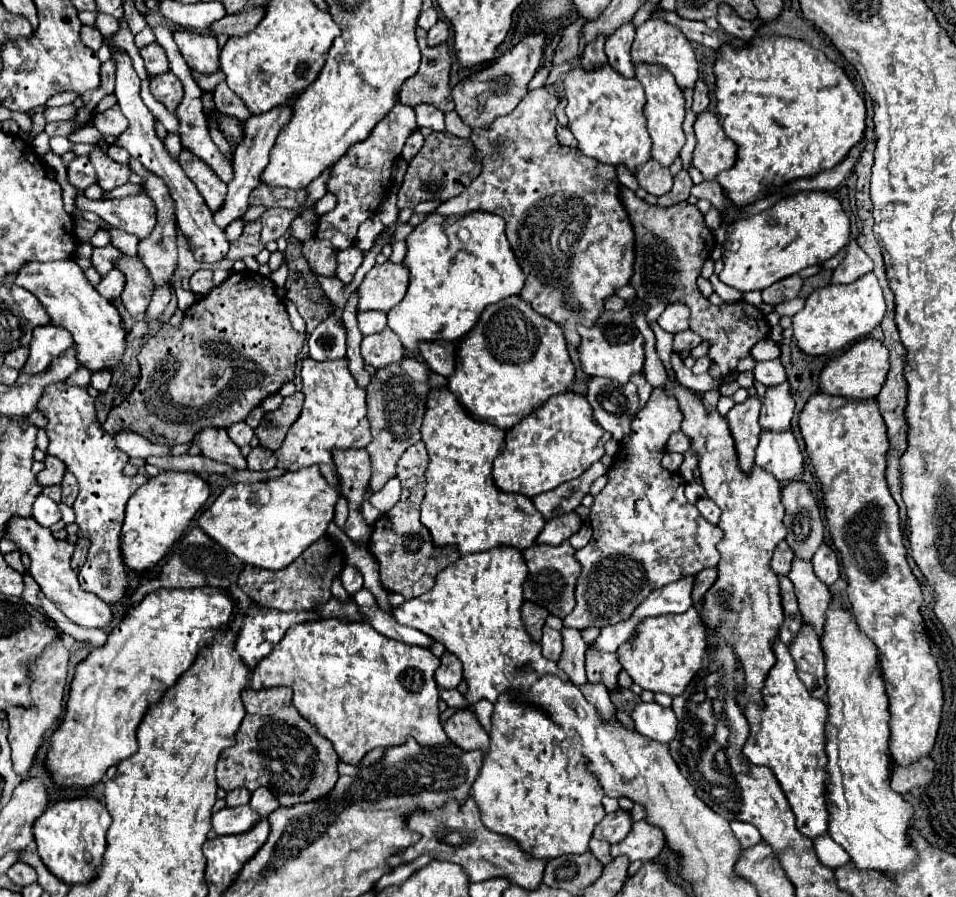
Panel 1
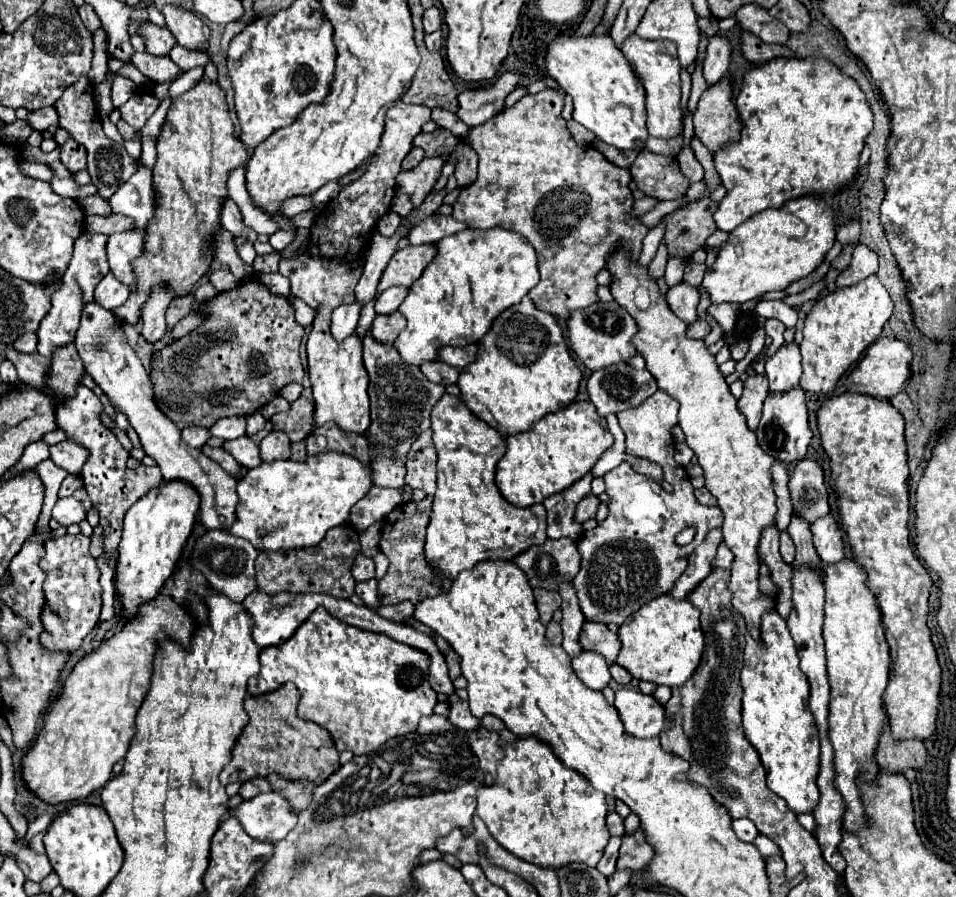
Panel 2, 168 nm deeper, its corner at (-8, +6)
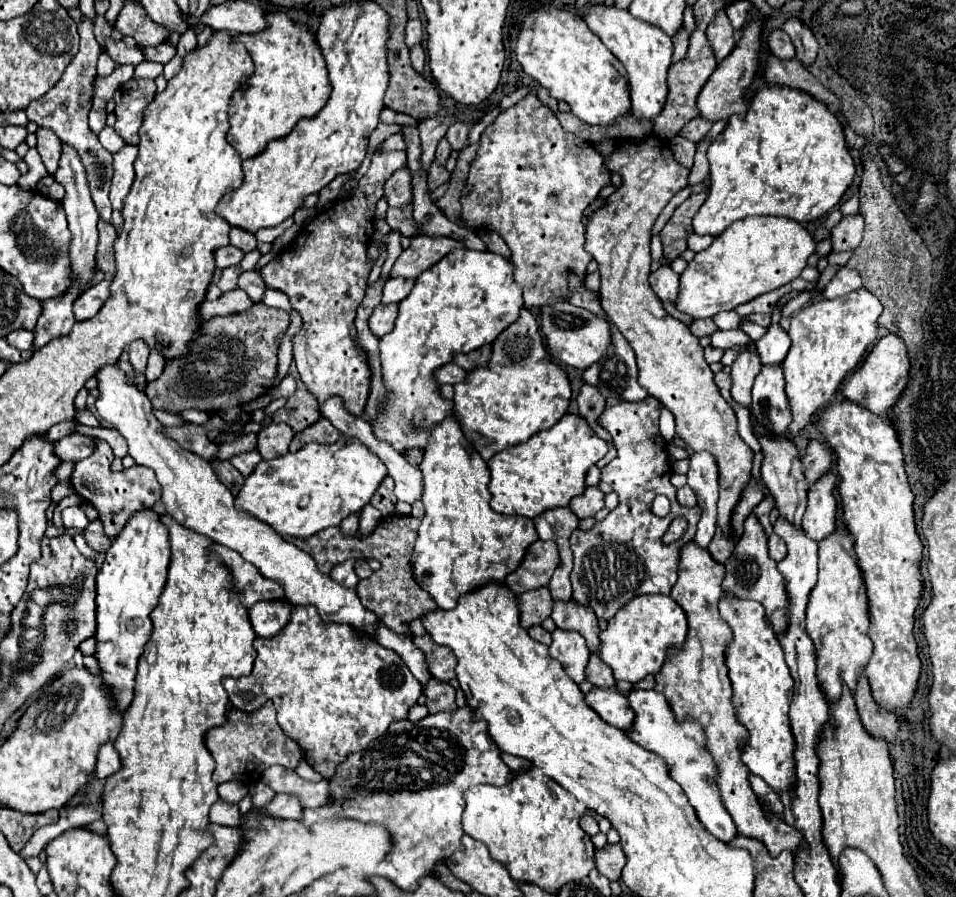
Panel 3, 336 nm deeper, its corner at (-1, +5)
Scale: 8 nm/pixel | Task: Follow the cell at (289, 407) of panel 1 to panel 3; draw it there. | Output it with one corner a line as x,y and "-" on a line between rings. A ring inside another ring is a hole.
297,389
285,403
285,407
281,407
271,419
275,423
287,423
293,433
299,433
303,429
307,429
309,425
317,423
321,417
317,399
307,391
307,389

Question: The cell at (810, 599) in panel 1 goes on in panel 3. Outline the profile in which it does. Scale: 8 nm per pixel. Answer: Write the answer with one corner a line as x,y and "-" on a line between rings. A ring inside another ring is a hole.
759,437
761,449
763,449
763,467
761,467
761,475
765,485
769,487
773,499
775,499
775,507
779,511
779,517
783,517
785,521
789,521
791,525
795,525
797,529
801,527
801,517
805,513
807,507
807,485
805,485
805,477
803,477
803,467
799,461
799,453
793,445
791,439
785,441
773,441
767,437

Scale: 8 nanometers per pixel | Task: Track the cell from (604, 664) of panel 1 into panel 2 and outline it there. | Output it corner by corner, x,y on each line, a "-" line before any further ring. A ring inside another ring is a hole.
590,620
584,622
580,632
580,644
584,650
600,652
608,664
614,664
620,652
618,636
610,632
606,624
600,624
600,622
590,622

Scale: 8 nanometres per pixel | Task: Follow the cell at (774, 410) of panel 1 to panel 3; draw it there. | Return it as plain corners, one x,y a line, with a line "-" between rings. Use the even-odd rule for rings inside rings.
771,325
767,333
757,341
757,353
763,365
783,365
789,347
791,339
779,325

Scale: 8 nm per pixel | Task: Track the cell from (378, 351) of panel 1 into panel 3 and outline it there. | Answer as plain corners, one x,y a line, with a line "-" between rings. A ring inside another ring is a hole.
377,305
369,317
369,329
375,337
383,337
393,331
397,319
397,305

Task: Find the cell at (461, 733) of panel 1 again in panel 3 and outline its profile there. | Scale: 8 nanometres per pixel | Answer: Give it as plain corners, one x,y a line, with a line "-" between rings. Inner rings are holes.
431,679
423,693
427,695
429,713
455,711
457,709
457,705
455,705
455,689
449,683
441,683
437,679

